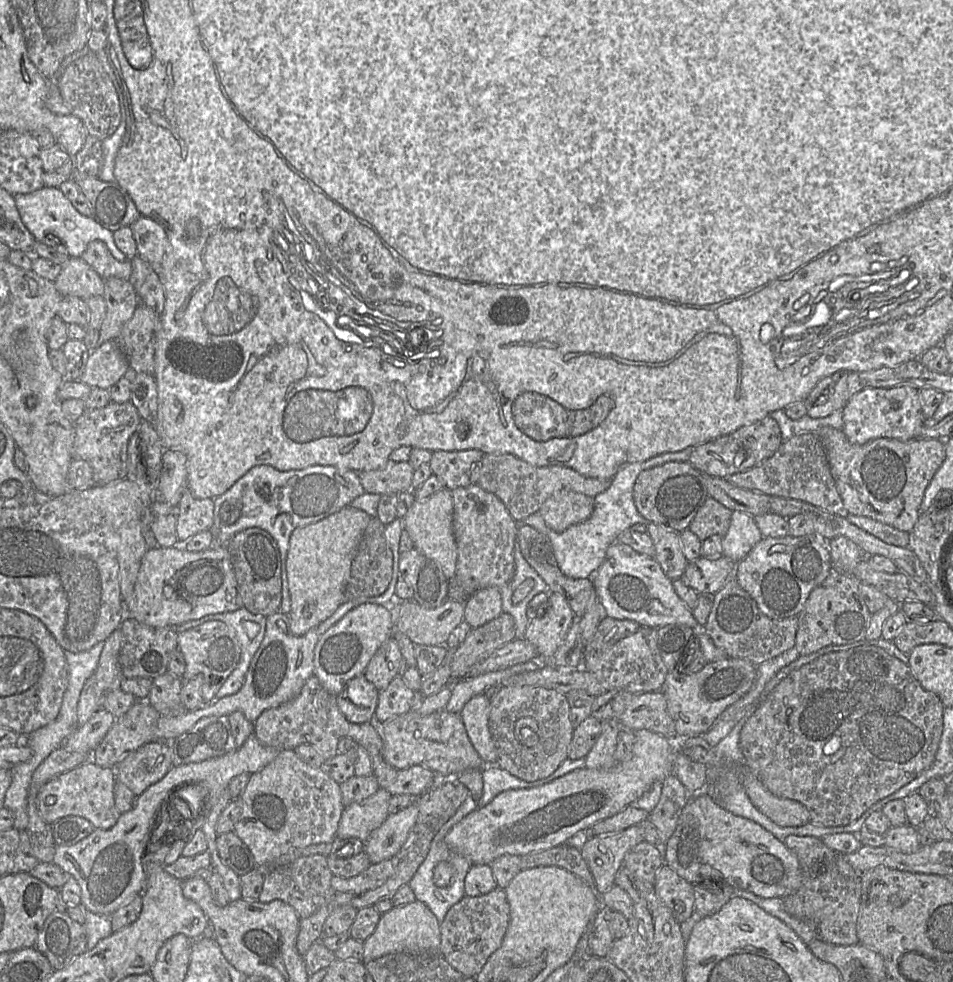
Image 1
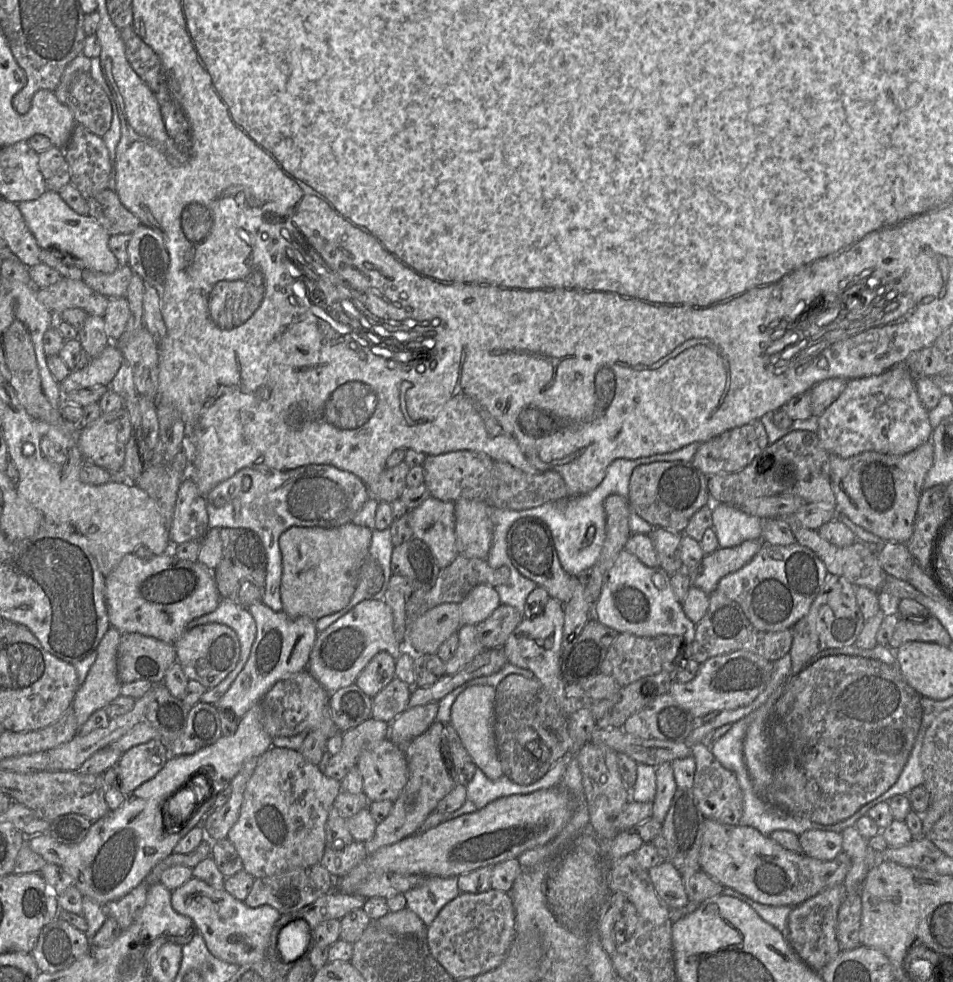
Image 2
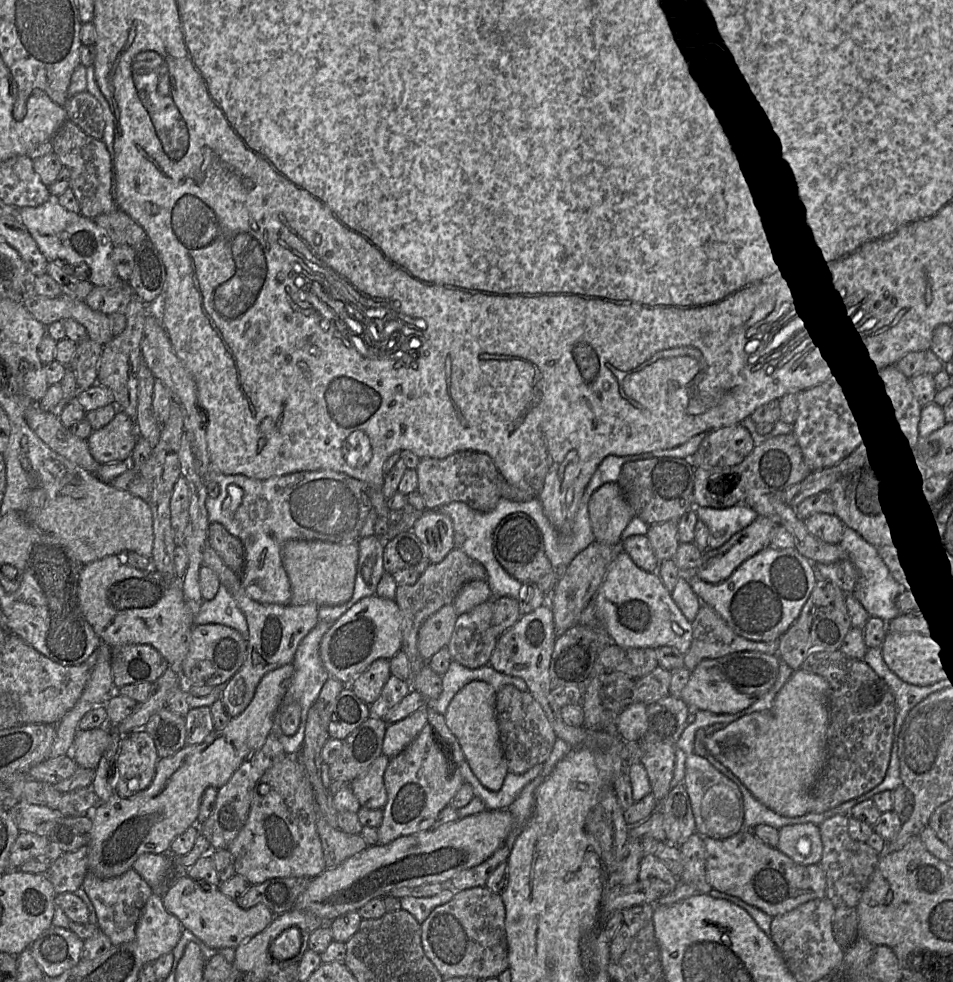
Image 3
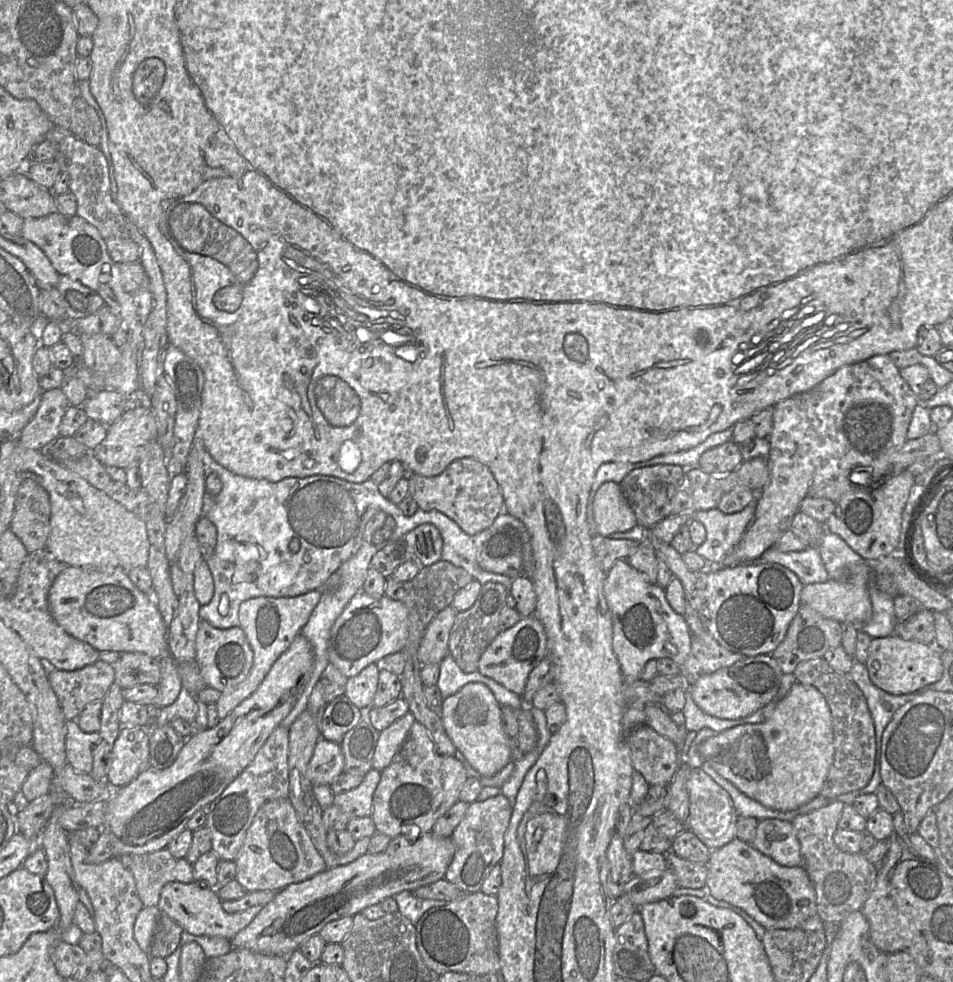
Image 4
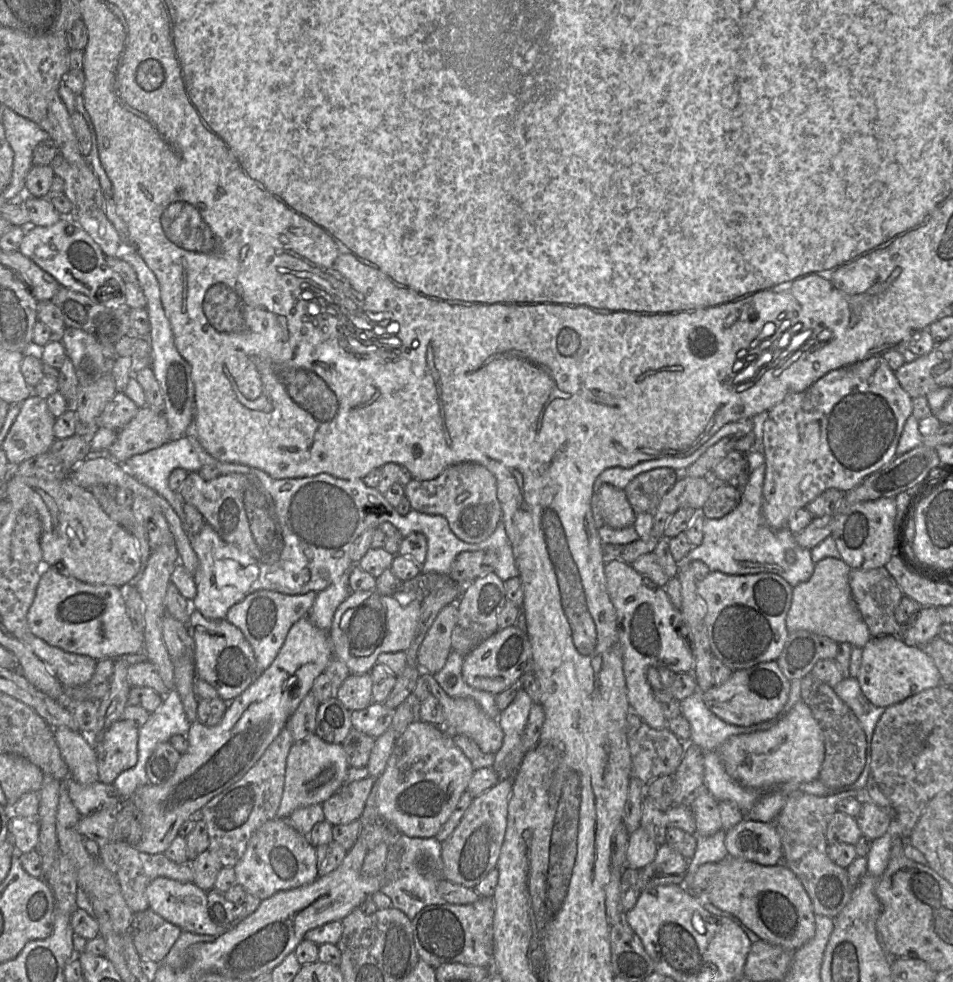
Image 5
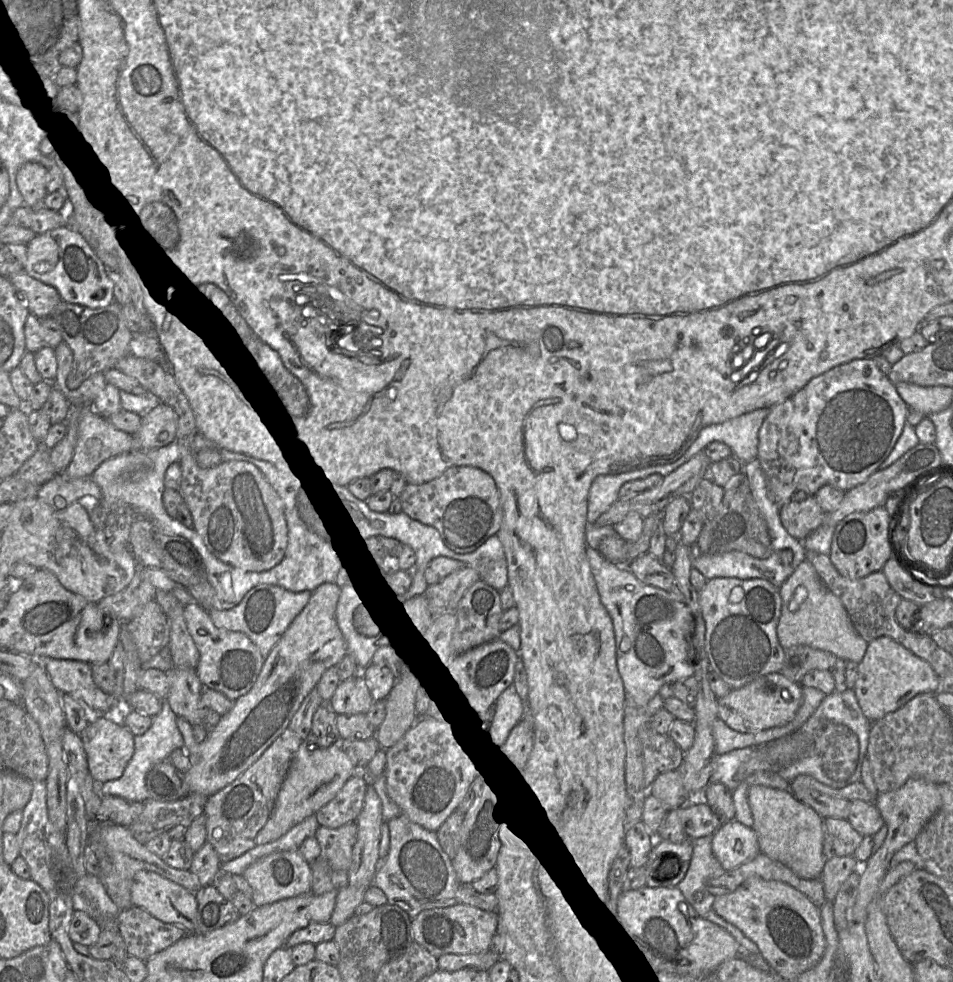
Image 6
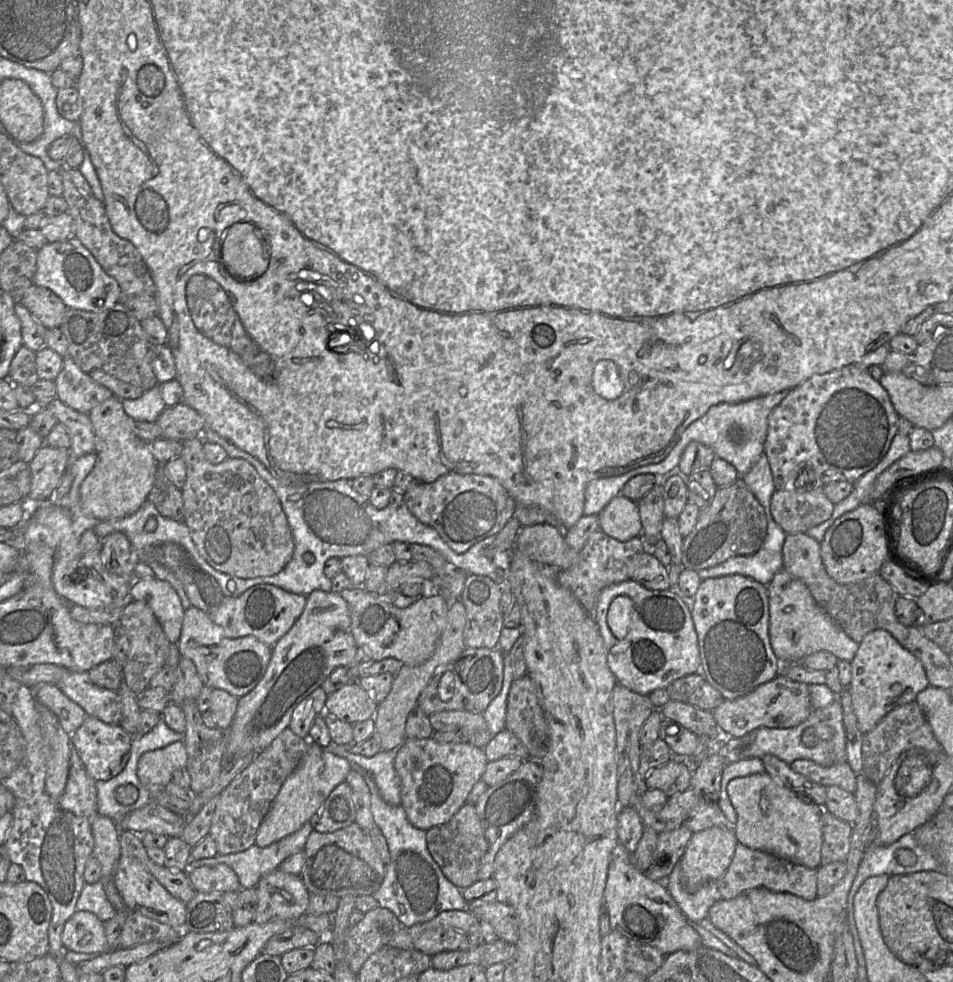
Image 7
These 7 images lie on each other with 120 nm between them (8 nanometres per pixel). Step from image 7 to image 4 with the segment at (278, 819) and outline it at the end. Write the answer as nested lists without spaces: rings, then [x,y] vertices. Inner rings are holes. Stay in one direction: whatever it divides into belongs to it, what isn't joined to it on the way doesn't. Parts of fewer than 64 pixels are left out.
[[[322,737],[315,745],[307,768],[307,778],[315,785],[331,785],[343,773],[344,755],[339,743]]]

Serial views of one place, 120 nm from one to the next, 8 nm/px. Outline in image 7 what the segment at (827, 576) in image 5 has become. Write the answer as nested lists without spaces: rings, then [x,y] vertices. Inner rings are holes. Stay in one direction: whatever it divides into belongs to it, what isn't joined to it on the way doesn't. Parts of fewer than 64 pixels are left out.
[[[782,569],[774,575],[766,588],[769,598],[770,643],[781,663],[796,663],[818,651],[828,651],[838,660],[853,660],[859,643],[853,641],[816,603],[805,583]]]

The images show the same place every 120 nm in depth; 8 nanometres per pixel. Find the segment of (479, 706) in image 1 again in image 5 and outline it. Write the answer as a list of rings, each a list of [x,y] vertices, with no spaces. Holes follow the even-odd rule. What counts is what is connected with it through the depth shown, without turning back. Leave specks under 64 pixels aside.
[[[424,673],[430,694],[441,704],[444,714],[444,728],[452,735],[462,734],[472,739],[484,753],[496,753],[502,746],[504,733],[497,719],[488,717],[472,698],[450,697],[436,682],[433,675]]]

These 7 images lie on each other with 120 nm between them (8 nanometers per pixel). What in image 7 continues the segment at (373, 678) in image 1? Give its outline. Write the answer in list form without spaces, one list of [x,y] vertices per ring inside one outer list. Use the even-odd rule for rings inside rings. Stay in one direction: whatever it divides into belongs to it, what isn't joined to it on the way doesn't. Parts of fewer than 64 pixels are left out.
[[[351,681],[328,695],[324,713],[343,722],[355,725],[371,719],[377,711],[378,703],[357,681]]]

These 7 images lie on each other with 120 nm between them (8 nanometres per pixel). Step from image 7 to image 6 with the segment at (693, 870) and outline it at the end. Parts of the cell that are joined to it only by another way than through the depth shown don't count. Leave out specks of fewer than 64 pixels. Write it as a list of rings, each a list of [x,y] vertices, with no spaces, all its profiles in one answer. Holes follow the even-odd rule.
[[[735,819],[722,822],[713,833],[712,851],[725,871],[740,866],[761,853],[752,827]]]

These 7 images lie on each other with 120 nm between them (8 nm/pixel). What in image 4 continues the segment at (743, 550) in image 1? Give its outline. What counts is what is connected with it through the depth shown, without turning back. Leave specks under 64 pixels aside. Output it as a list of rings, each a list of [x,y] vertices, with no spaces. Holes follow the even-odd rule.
[[[756,501],[743,510],[725,514],[717,508],[701,510],[692,515],[706,530],[706,539],[693,550],[709,564],[718,564],[742,539],[756,511]]]

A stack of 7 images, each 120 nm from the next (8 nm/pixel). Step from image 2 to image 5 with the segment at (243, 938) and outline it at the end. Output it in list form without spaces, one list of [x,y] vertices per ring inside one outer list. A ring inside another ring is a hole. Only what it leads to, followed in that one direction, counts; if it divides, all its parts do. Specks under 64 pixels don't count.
[[[157,877],[146,888],[149,909],[160,915],[166,921],[178,926],[182,931],[195,934],[213,935],[219,937],[228,929],[251,915],[260,905],[261,901],[254,895],[247,893],[245,908],[241,915],[228,925],[216,925],[210,918],[207,909],[207,892],[199,888],[194,882],[180,882],[178,880]]]

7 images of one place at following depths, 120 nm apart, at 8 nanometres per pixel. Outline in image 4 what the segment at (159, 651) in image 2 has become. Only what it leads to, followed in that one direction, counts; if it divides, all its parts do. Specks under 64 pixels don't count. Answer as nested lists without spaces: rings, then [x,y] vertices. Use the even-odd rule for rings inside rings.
[[[122,653],[112,666],[114,683],[122,690],[141,684],[158,686],[161,681],[159,660],[144,653]]]

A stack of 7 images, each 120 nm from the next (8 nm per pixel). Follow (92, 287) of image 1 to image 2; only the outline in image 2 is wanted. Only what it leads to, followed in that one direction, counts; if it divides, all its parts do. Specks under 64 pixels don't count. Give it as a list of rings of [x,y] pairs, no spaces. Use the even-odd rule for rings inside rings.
[[[61,278],[57,283],[38,289],[37,299],[55,316],[69,308],[81,308],[89,315],[104,317],[109,298],[93,290],[83,280]]]

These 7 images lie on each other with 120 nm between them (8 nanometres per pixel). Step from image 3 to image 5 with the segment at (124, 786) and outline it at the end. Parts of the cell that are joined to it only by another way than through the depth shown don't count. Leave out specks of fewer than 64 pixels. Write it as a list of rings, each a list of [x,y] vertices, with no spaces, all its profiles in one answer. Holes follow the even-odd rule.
[[[120,719],[97,737],[98,781],[112,784],[119,774],[136,764],[138,732],[137,727]]]

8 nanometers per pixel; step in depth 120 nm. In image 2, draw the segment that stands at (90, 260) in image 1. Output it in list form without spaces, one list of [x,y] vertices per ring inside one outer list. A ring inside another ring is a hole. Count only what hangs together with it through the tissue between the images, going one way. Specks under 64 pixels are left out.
[[[129,265],[119,266],[113,273],[82,270],[82,280],[98,293],[110,297],[126,297],[133,272]]]

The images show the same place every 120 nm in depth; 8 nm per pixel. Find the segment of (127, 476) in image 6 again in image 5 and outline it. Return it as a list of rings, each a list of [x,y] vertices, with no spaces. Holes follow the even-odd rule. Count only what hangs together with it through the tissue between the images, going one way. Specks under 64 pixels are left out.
[[[184,436],[178,440],[168,441],[159,448],[150,450],[143,454],[135,455],[125,461],[122,466],[130,476],[153,489],[163,497],[179,516],[184,528],[185,514],[183,511],[183,500],[179,496],[178,492],[170,489],[168,484],[169,475],[175,468],[181,468],[187,472],[198,472],[202,466],[197,454],[189,443],[188,438]]]

